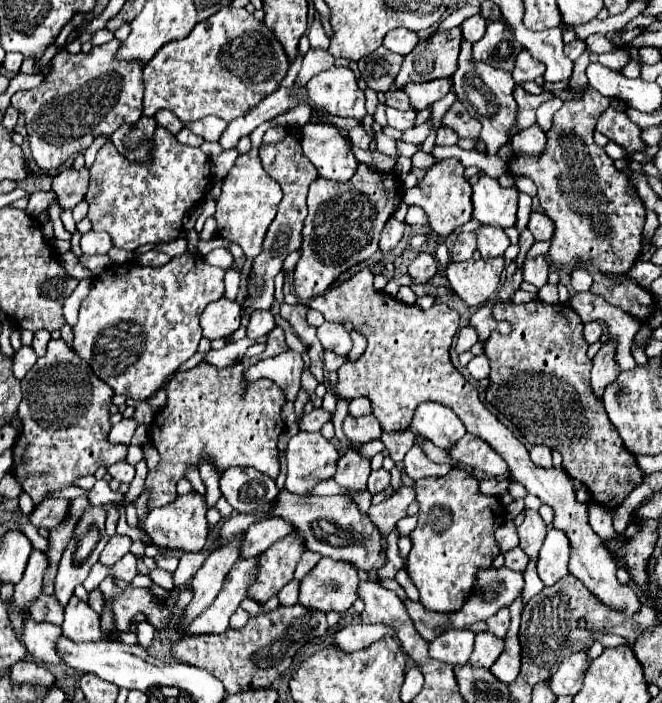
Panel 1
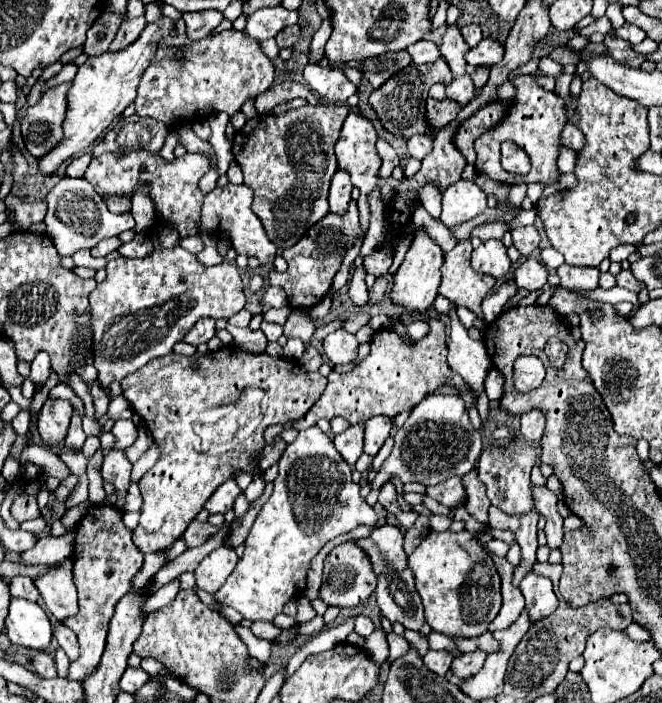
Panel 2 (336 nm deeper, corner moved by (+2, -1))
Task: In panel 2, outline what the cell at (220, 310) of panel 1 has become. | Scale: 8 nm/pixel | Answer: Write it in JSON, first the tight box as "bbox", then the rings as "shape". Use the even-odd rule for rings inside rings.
{"bbox":[183,317,215,345],"shape":[[[203,317],[191,327],[191,331],[185,335],[183,341],[191,343],[191,345],[201,345],[201,343],[207,343],[213,335],[215,335],[215,319]]]}

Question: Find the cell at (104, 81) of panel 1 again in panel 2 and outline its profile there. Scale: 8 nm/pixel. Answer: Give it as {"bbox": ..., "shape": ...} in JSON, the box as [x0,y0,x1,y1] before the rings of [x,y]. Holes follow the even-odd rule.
{"bbox":[21,81,71,157],"shape":[[[71,81],[51,87],[43,93],[41,101],[25,111],[21,119],[21,133],[31,155],[43,157],[51,147],[59,145],[59,137],[63,137],[63,119],[67,115],[69,89]]]}

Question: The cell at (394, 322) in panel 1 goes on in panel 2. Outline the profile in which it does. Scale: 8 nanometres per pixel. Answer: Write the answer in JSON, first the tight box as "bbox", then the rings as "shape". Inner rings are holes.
{"bbox":[295,319,475,429],"shape":[[[429,319],[429,333],[419,341],[405,341],[391,329],[375,331],[371,339],[371,353],[349,373],[331,373],[327,379],[327,389],[319,401],[295,423],[295,429],[313,427],[319,419],[333,419],[337,415],[345,417],[351,425],[365,423],[375,415],[395,417],[401,411],[411,411],[423,397],[435,389],[449,385],[455,387],[465,401],[465,407],[475,405],[475,395],[471,387],[449,369],[447,365],[447,343],[445,343],[445,325],[439,319]]]}

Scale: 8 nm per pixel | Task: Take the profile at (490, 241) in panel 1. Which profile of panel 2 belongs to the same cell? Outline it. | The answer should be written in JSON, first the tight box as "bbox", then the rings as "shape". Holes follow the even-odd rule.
{"bbox":[471,239,511,277],"shape":[[[491,239],[491,241],[483,241],[471,257],[471,265],[475,271],[479,273],[487,273],[493,277],[503,277],[507,275],[509,267],[511,267],[511,259],[507,257],[507,247],[503,245],[501,239]]]}

